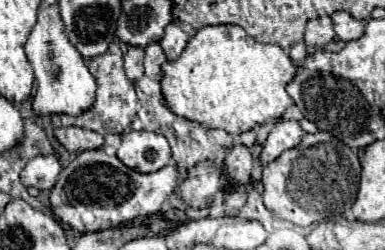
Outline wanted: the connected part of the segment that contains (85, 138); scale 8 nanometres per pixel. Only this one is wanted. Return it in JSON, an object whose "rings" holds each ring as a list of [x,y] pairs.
{"rings":[[[66,127],[66,129],[54,129],[54,137],[70,151],[70,153],[82,153],[90,149],[100,149],[104,145],[104,137],[100,133],[80,129],[80,127]]]}

